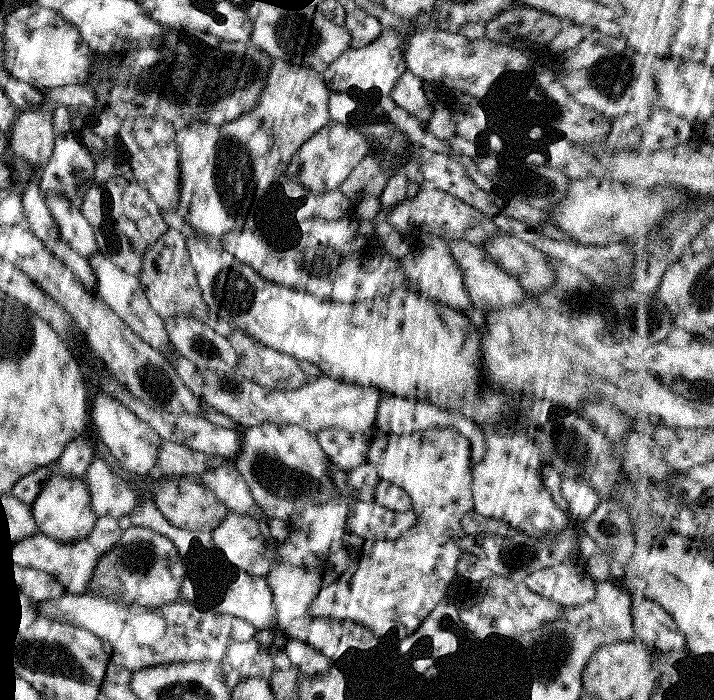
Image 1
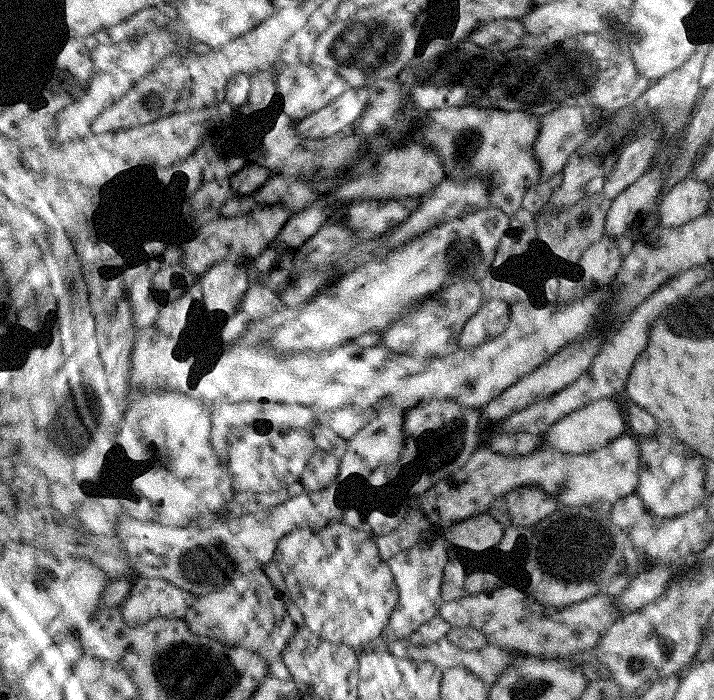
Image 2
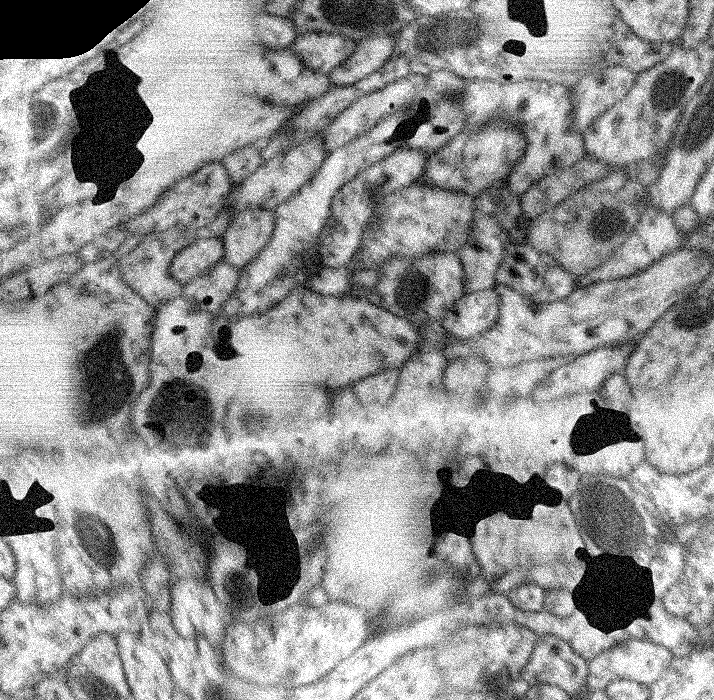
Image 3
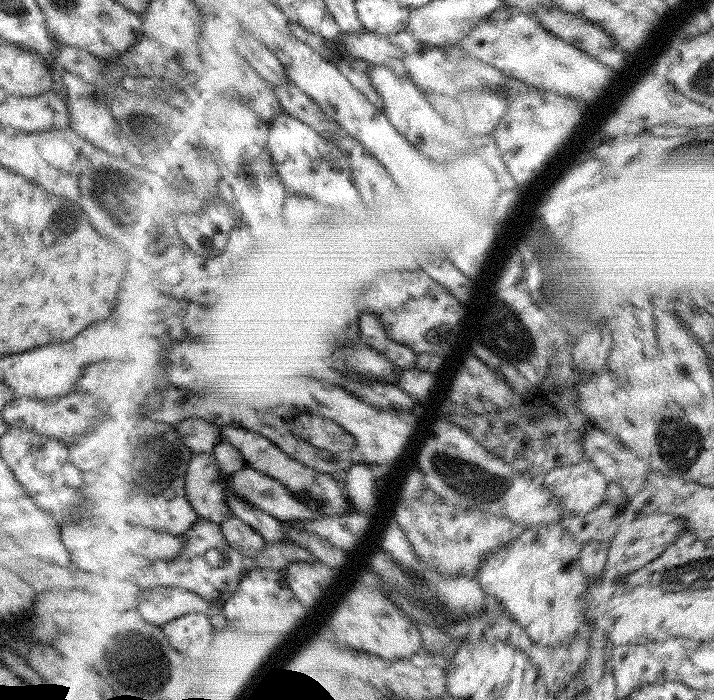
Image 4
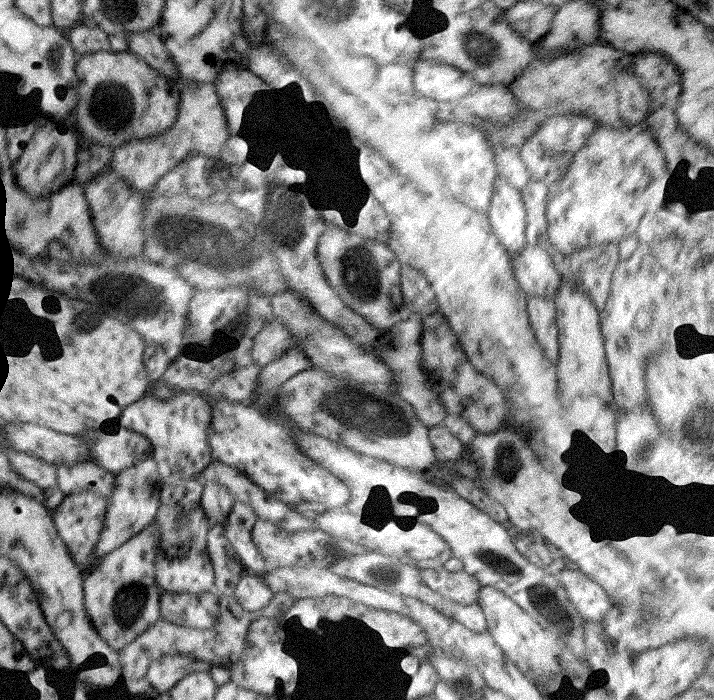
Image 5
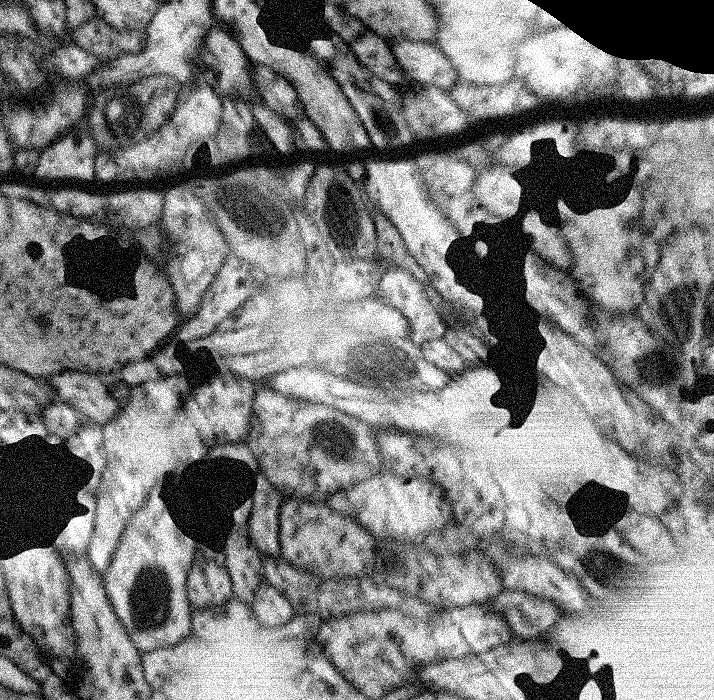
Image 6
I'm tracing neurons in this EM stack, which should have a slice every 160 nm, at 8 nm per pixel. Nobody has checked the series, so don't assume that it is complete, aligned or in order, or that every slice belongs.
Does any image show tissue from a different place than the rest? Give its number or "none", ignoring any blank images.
none

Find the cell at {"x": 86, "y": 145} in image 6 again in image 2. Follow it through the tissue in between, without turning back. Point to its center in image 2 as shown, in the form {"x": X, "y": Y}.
{"x": 688, "y": 201}

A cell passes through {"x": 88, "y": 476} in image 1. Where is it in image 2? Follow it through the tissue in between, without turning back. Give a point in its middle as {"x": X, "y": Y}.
{"x": 611, "y": 475}

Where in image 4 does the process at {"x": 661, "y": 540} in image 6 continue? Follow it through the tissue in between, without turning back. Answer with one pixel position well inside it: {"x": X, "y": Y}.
{"x": 581, "y": 492}

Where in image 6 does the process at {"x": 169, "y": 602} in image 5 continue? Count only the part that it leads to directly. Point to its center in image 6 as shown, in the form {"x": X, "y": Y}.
{"x": 231, "y": 628}

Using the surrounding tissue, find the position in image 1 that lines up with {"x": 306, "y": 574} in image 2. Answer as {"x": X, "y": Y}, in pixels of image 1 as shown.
{"x": 424, "y": 569}

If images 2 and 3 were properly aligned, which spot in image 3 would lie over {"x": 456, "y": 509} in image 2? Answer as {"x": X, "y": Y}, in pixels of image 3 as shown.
{"x": 522, "y": 471}

